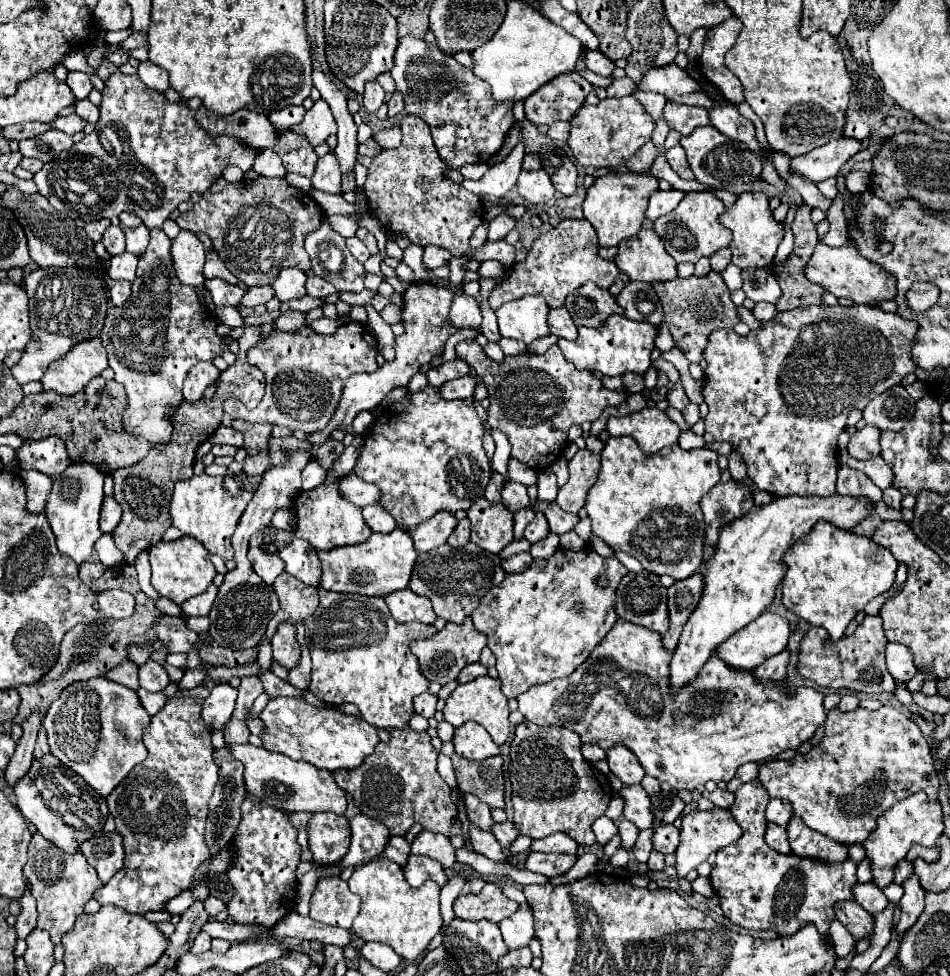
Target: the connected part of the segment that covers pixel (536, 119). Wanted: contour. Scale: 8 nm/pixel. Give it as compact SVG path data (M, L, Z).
M576 72L558 76L546 84L546 88L538 88L534 96L526 98L526 118L536 126L550 126L556 120L570 120L590 92L592 84Z

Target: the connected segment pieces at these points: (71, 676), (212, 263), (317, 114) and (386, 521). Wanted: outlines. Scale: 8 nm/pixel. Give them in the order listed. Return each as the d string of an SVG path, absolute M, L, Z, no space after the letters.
M122 564L122 566L108 568L104 572L104 576L98 578L92 584L92 590L110 590L110 588L120 588L120 590L130 592L136 598L136 612L130 618L126 618L126 620L98 620L98 622L84 624L84 626L80 624L74 630L70 630L64 636L62 644L60 644L60 656L58 656L58 662L56 662L54 670L50 674L46 674L40 682L36 682L32 686L20 686L18 688L22 702L20 702L20 712L14 718L16 724L22 724L32 714L32 710L36 710L36 708L46 712L50 702L54 698L58 698L58 694L68 684L78 682L78 680L88 680L88 678L94 678L94 676L104 676L110 668L114 668L116 664L126 660L126 646L132 644L132 642L138 642L140 646L144 646L146 640L150 640L150 642L162 640L164 646L168 648L168 652L184 652L186 654L190 650L192 632L186 628L186 624L184 624L184 620L180 616L164 616L160 620L160 624L154 626L156 616L160 614L160 610L156 610L156 606L154 606L156 602L152 598L148 598L138 588L134 566Z
M210 248L206 250L206 264L204 264L204 276L210 280L210 278L222 278L230 284L238 284L236 276L232 276L232 272L224 266L224 262L220 260L220 256Z
M324 100L314 102L314 106L306 112L304 120L296 126L290 128L290 132L298 132L302 134L312 146L318 146L322 142L326 142L328 136L332 136L336 132L336 120L328 108L328 104Z
M378 504L362 508L362 516L364 516L364 522L370 526L372 532L388 534L396 528L396 520L384 508L380 508Z

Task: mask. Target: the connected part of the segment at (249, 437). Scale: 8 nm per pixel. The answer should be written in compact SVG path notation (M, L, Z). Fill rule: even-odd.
M232 420L232 426L244 432L244 450L248 454L244 460L244 472L248 476L262 476L270 468L268 438L270 438L272 426L264 422L250 424L244 420Z

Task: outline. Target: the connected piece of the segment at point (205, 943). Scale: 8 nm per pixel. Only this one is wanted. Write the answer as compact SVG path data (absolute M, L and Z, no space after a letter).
M200 932L200 934L194 938L194 944L192 944L190 952L202 954L202 952L206 952L206 950L210 950L210 936L208 936L206 932Z

